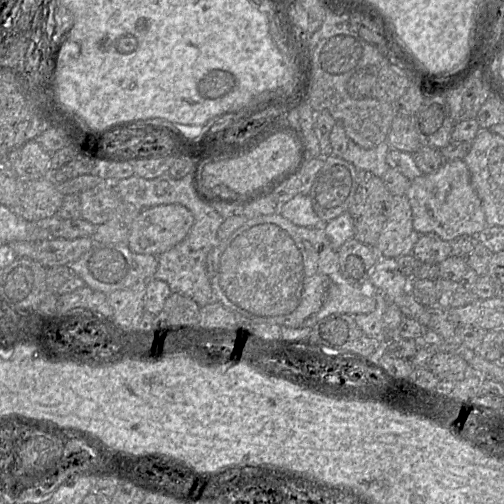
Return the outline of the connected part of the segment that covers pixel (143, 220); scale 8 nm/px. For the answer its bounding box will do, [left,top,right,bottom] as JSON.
[127,205,193,256]

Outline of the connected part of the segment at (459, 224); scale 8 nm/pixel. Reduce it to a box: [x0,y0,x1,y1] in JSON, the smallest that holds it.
[406,160,486,241]

